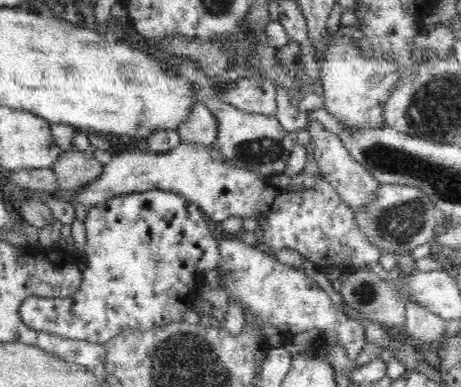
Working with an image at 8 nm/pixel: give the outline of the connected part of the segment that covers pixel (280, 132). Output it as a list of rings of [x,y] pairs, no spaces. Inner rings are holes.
[[[212,88],[194,89],[193,100],[209,108],[217,120],[217,139],[212,146],[222,155],[223,163],[231,167],[249,170],[261,176],[281,175],[287,166],[294,141],[302,140],[302,137],[285,131],[276,116],[268,118],[263,114],[246,114],[218,100]]]

